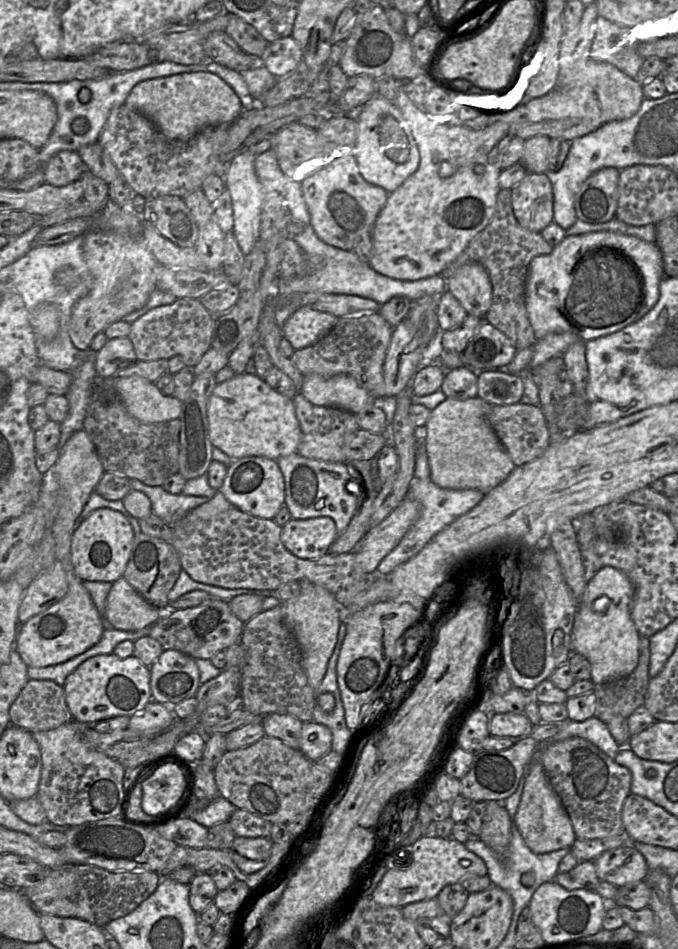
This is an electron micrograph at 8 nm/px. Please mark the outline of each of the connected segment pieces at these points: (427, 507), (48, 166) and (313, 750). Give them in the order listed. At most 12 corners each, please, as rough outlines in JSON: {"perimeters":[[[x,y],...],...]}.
{"perimeters":[[[414,476],[407,496],[420,515],[376,571],[388,575],[484,493]],[[63,150],[44,166],[45,182],[56,187],[86,171],[78,151]],[[303,722],[299,750],[311,762],[330,752],[332,732]]]}

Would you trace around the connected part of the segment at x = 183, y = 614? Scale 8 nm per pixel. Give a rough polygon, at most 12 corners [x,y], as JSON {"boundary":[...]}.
{"boundary":[[228,601],[168,609],[148,635],[210,660],[239,642]]}

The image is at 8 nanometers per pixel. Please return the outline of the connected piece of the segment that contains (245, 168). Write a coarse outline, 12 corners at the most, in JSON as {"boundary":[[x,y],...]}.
{"boundary":[[249,150],[226,168],[233,232],[247,255],[259,241],[267,191]]}

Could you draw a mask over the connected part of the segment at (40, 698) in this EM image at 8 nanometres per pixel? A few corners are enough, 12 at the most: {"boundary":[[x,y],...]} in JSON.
{"boundary":[[30,679],[9,709],[30,733],[73,719],[64,689]]}

